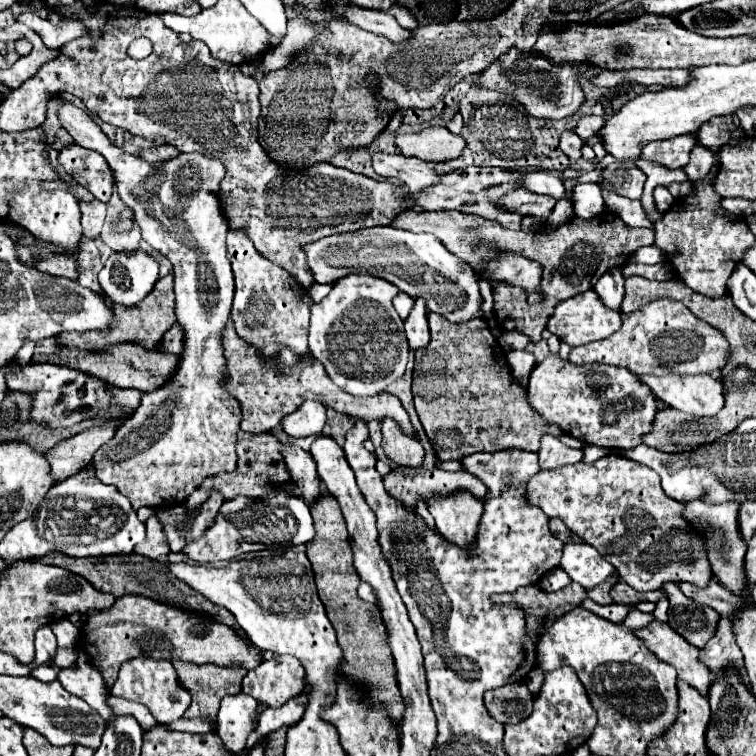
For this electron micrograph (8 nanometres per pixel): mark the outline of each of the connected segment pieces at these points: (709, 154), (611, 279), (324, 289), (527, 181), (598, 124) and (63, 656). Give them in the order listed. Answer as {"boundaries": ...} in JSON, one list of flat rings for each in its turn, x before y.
{"boundaries":[[[697,145,697,147,691,149,691,159,683,169,685,169,685,173,689,175,691,181,697,181,697,179,703,179,711,171,713,163,715,163,713,151]],[[611,269,605,273,605,277,599,279,599,283,593,287,593,291,597,293,597,297,601,297,603,305,607,305,609,309,619,309,621,301,623,301,623,275,621,269]],[[313,283,313,289,309,289,309,297,313,299,313,303,319,303,329,291,333,289,333,283,327,283,327,285,319,285,319,283]],[[533,171,526,174,522,187,533,191,533,193,539,193,539,195,551,193,557,201,563,197,567,197,571,203,573,202,571,193,567,195,567,191,565,191,563,181,549,173]],[[583,115,575,127,575,133,583,139,583,141,589,141,597,135,597,131,603,127,605,119,603,117,597,117,597,115]],[[57,649,55,657,53,657,53,663,59,667,59,669,67,669,67,667,73,667,77,661,77,655,73,649]]]}

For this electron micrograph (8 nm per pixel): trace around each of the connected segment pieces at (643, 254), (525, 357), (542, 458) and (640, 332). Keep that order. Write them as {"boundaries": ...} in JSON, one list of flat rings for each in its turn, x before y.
{"boundaries":[[[655,245,641,247,641,249,637,249,633,261,635,263,659,263,659,261,665,261,665,253,661,253]],[[513,351,513,353,507,353,507,363,509,363,509,367,511,367,513,377,515,377,523,387,527,387,527,383,529,383,529,373,531,373,533,367,535,367,535,357,533,357,533,353,529,353,529,351]],[[543,435,541,438,541,451,538,455,541,469,555,469,567,463,579,463,583,459,581,449,571,449,551,435]],[[655,299,633,313,621,315,621,329,601,341,573,347,569,361,605,363,625,367,635,375,699,375,721,371,727,361,729,343,717,329,699,321,683,303]]]}

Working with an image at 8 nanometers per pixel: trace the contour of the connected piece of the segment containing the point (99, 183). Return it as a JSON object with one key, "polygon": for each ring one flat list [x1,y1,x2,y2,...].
{"polygon":[[71,145,61,149,59,163,67,173,75,173,77,179,85,183,85,187,93,193,95,199,107,203,113,193,113,175,105,159,99,153,83,149,79,145]]}

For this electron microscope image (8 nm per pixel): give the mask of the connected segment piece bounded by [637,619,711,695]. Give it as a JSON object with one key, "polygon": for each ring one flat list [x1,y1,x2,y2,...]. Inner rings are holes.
{"polygon":[[651,621,645,629,637,629,637,637,665,663,677,669,677,677,693,685,701,695,709,693,709,669,697,659,699,649,689,645,679,633,675,633,667,623]]}

